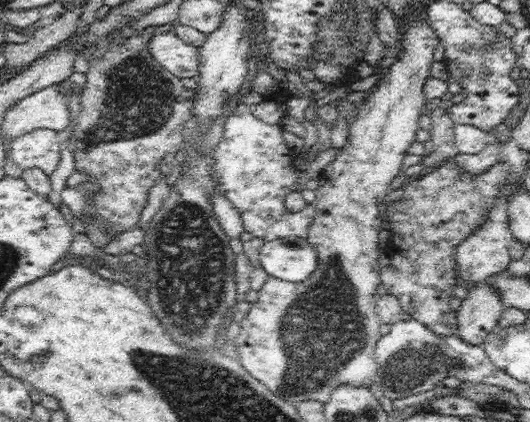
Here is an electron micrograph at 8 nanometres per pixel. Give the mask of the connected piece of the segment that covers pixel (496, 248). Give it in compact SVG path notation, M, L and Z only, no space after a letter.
M497 197L484 224L473 235L465 238L456 248L458 276L464 286L466 284L476 285L479 282L485 282L491 276L504 271L512 261L509 256L509 247L514 237L509 228L507 209L508 199Z

